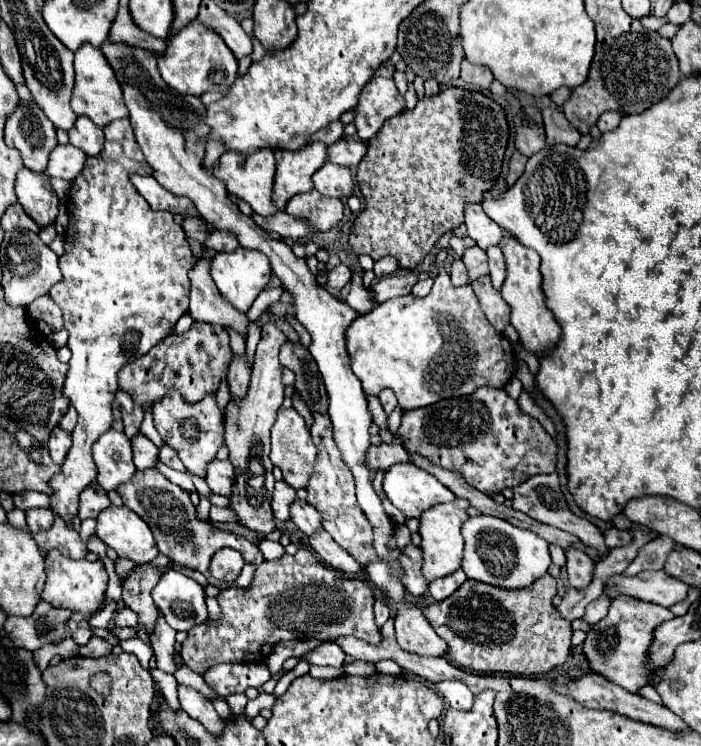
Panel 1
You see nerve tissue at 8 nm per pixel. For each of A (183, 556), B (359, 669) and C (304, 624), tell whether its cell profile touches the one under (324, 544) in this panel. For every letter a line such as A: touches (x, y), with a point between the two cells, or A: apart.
A: apart
B: apart
C: touches (334, 569)

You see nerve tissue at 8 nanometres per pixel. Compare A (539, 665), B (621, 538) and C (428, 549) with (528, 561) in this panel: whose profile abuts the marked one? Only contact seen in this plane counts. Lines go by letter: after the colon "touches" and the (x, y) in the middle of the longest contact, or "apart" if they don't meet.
A: touches (503, 587)
B: apart
C: touches (463, 542)

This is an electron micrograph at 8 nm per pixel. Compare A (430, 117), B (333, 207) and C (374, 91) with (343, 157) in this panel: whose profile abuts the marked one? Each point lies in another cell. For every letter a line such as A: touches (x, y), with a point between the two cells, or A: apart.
A: touches (365, 154)
B: apart
C: touches (360, 139)

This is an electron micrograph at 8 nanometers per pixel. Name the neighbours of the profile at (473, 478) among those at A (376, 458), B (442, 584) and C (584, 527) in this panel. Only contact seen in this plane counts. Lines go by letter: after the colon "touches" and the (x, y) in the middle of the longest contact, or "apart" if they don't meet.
A: touches (403, 445)
B: apart
C: touches (532, 476)

